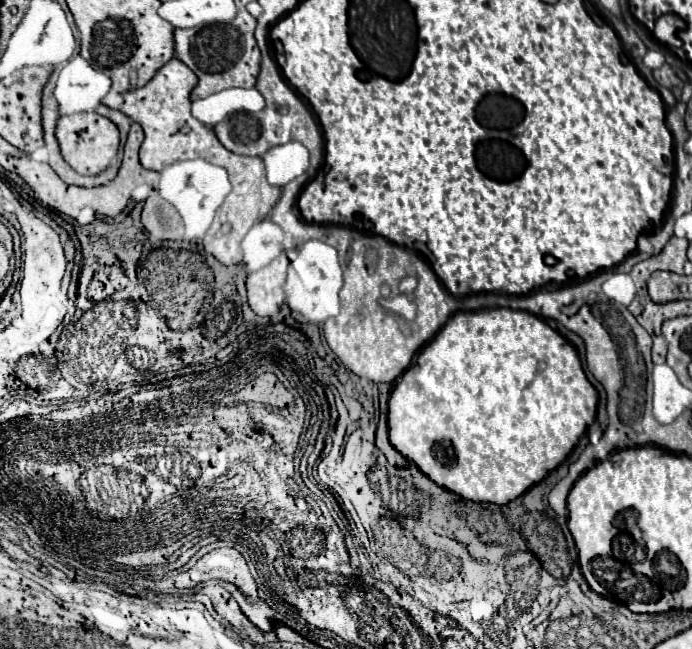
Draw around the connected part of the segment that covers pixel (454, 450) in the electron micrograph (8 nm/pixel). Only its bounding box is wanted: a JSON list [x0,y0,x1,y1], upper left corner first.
[389,308,597,504]

